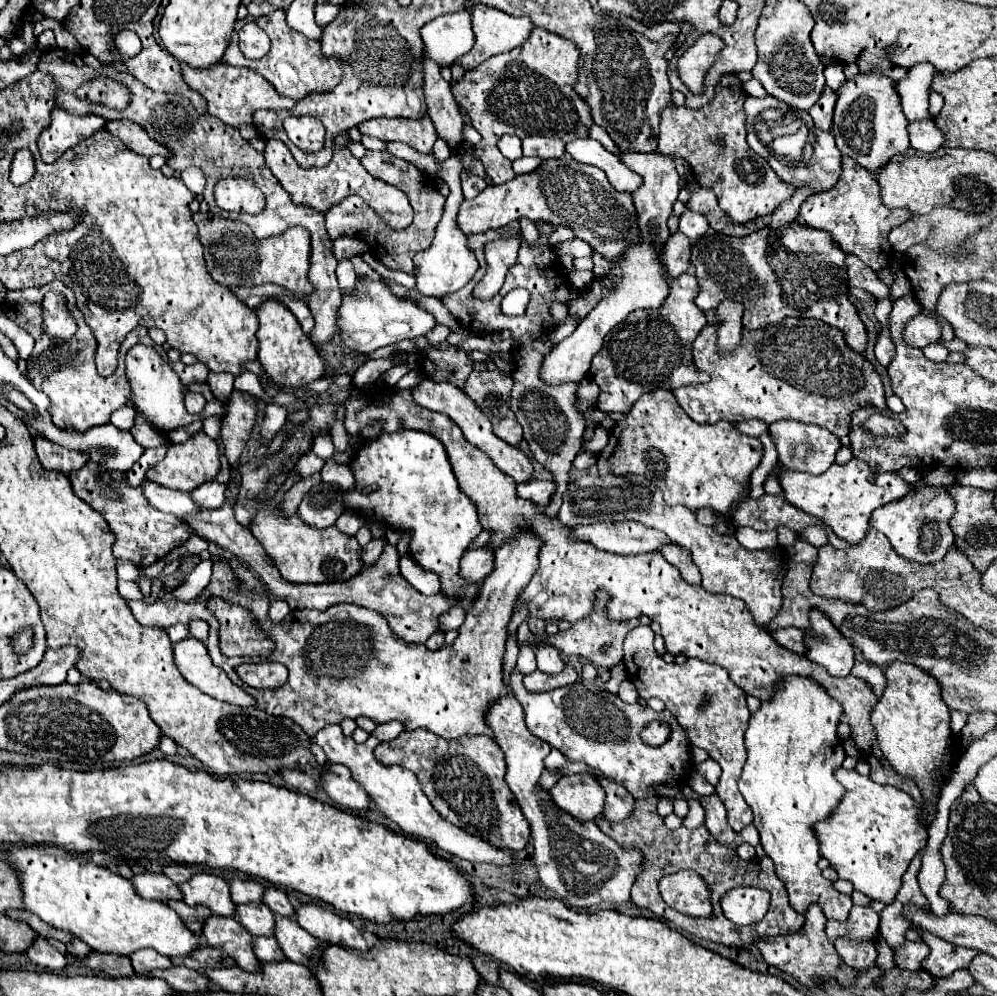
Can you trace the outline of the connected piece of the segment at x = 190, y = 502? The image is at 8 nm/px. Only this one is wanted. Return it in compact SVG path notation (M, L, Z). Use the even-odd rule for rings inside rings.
M144 481L142 483L142 489L144 489L144 495L146 499L160 511L164 513L172 513L180 519L188 517L188 515L194 515L200 511L198 503L194 503L194 499L190 497L190 493L184 493L184 491L170 491L158 483L152 483L152 481Z

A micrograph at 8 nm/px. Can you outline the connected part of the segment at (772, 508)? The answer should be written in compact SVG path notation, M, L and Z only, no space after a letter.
M762 495L760 499L742 501L738 505L736 513L732 515L732 523L734 523L734 527L754 527L756 531L768 531L768 529L776 529L776 527L784 525L784 527L792 529L794 533L800 533L810 525L820 525L820 527L824 527L828 541L834 549L850 547L848 543L838 539L834 535L834 531L830 531L830 527L826 527L822 521L806 515L804 511L786 503L782 497L774 497L774 495Z

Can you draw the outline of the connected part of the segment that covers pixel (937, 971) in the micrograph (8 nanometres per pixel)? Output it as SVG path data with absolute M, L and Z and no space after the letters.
M916 929L916 931L922 937L922 941L930 947L930 955L922 961L922 969L936 979L944 979L944 977L950 977L954 971L968 969L970 961L978 955L978 951L974 949L958 947L928 931L922 931L922 929Z

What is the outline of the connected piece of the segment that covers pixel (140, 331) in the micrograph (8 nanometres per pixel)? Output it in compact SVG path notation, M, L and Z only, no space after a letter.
M136 327L132 333L130 333L130 341L124 341L122 343L122 349L120 349L120 353L124 355L124 351L128 349L128 347L132 347L132 345L136 345L136 343L144 343L144 345L152 345L152 347L156 347L158 351L162 349L162 347L158 347L150 337L148 337L148 331L144 329L144 327Z

